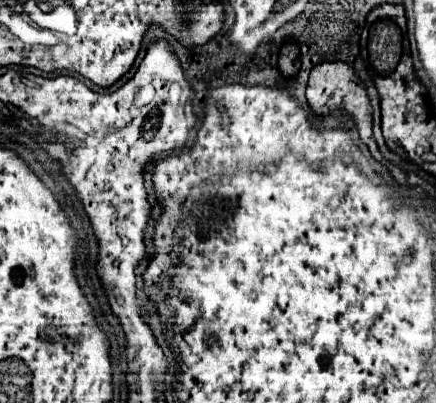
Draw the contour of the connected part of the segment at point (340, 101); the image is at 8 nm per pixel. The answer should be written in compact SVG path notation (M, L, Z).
M324 61L324 63L316 65L310 73L306 99L308 99L308 105L312 107L312 111L318 115L328 115L336 107L342 107L344 111L348 111L358 125L360 139L364 143L368 143L368 93L366 93L364 83L358 79L358 75L354 73L354 69L348 63Z

